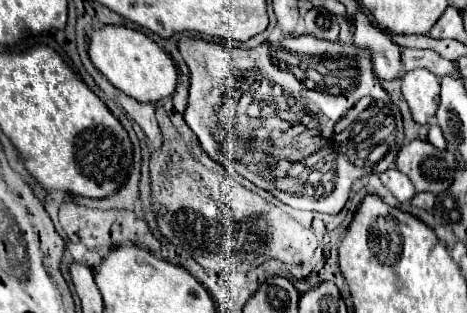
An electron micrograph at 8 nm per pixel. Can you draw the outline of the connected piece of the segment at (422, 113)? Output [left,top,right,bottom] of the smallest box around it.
[402,71,440,125]

